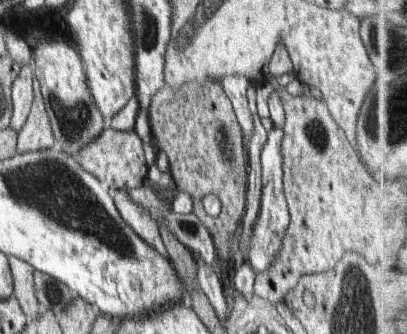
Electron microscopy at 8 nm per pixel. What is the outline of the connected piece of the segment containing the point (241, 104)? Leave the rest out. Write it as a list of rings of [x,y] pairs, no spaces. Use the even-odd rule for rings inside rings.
[[[226,75],[220,81],[223,91],[232,103],[232,108],[236,113],[236,119],[242,127],[244,139],[250,139],[255,126],[253,125],[253,115],[249,109],[249,97],[255,87],[246,78],[246,75]]]

